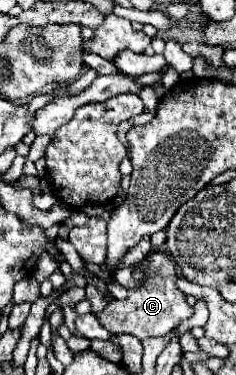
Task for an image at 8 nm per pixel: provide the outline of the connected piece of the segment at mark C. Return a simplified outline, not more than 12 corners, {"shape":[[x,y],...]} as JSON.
{"shape":[[148,257],[146,279],[98,315],[110,333],[140,341],[174,331],[194,309],[176,263]]}

